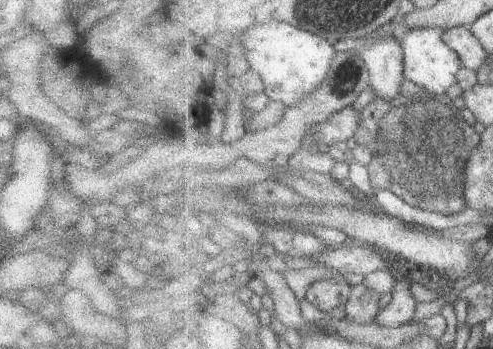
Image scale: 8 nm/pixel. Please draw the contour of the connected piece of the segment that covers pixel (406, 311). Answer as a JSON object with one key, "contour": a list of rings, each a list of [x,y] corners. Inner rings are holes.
{"contour":[[[416,276],[410,280],[404,278],[395,283],[392,294],[393,301],[388,308],[382,310],[377,316],[376,323],[386,328],[400,328],[402,325],[413,321],[417,315],[417,307],[420,302],[413,297],[411,284],[417,280]]]}

